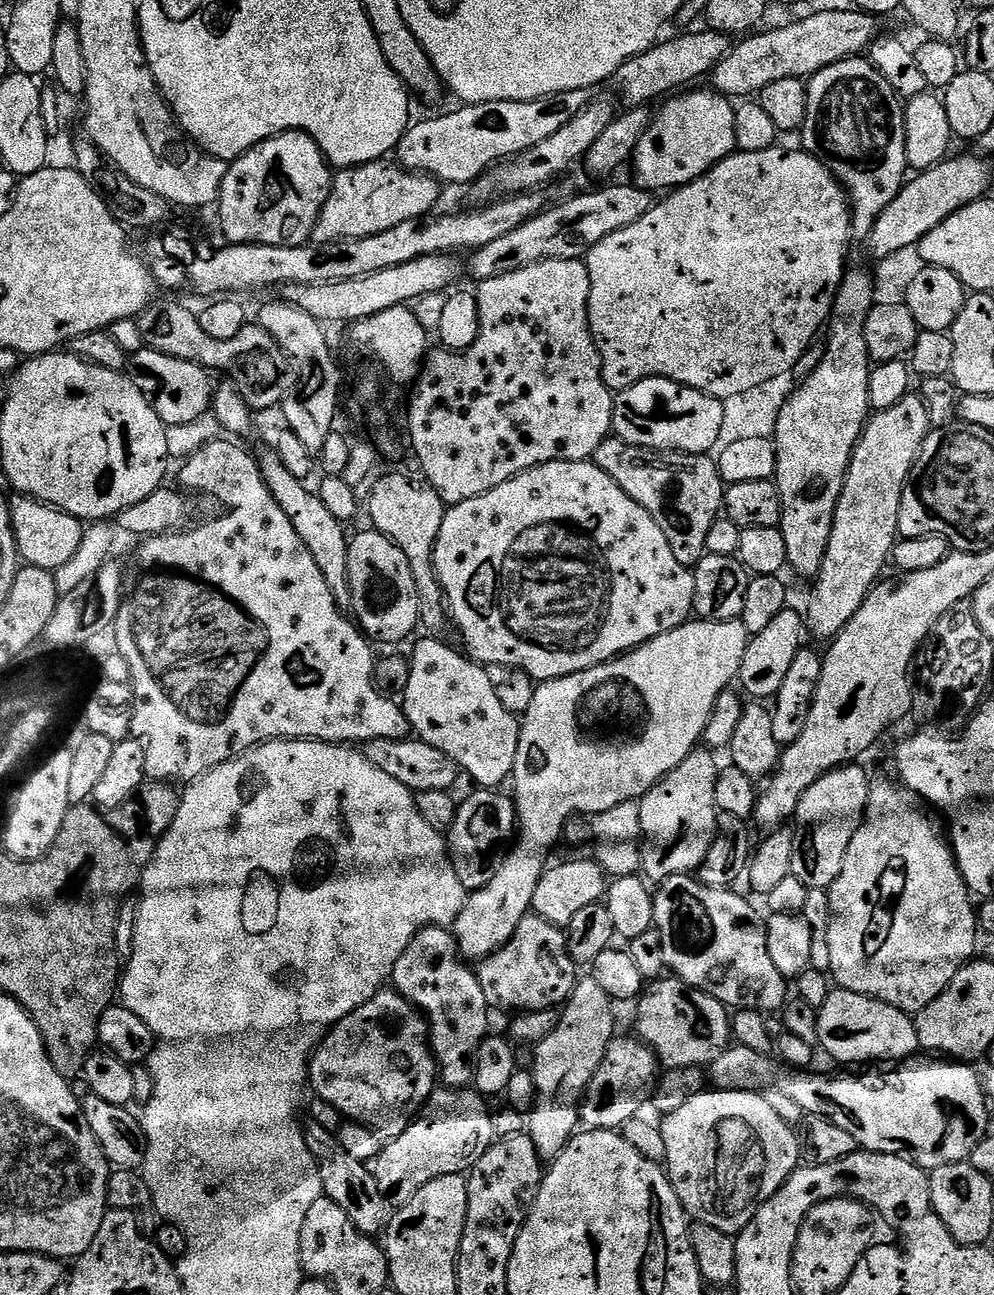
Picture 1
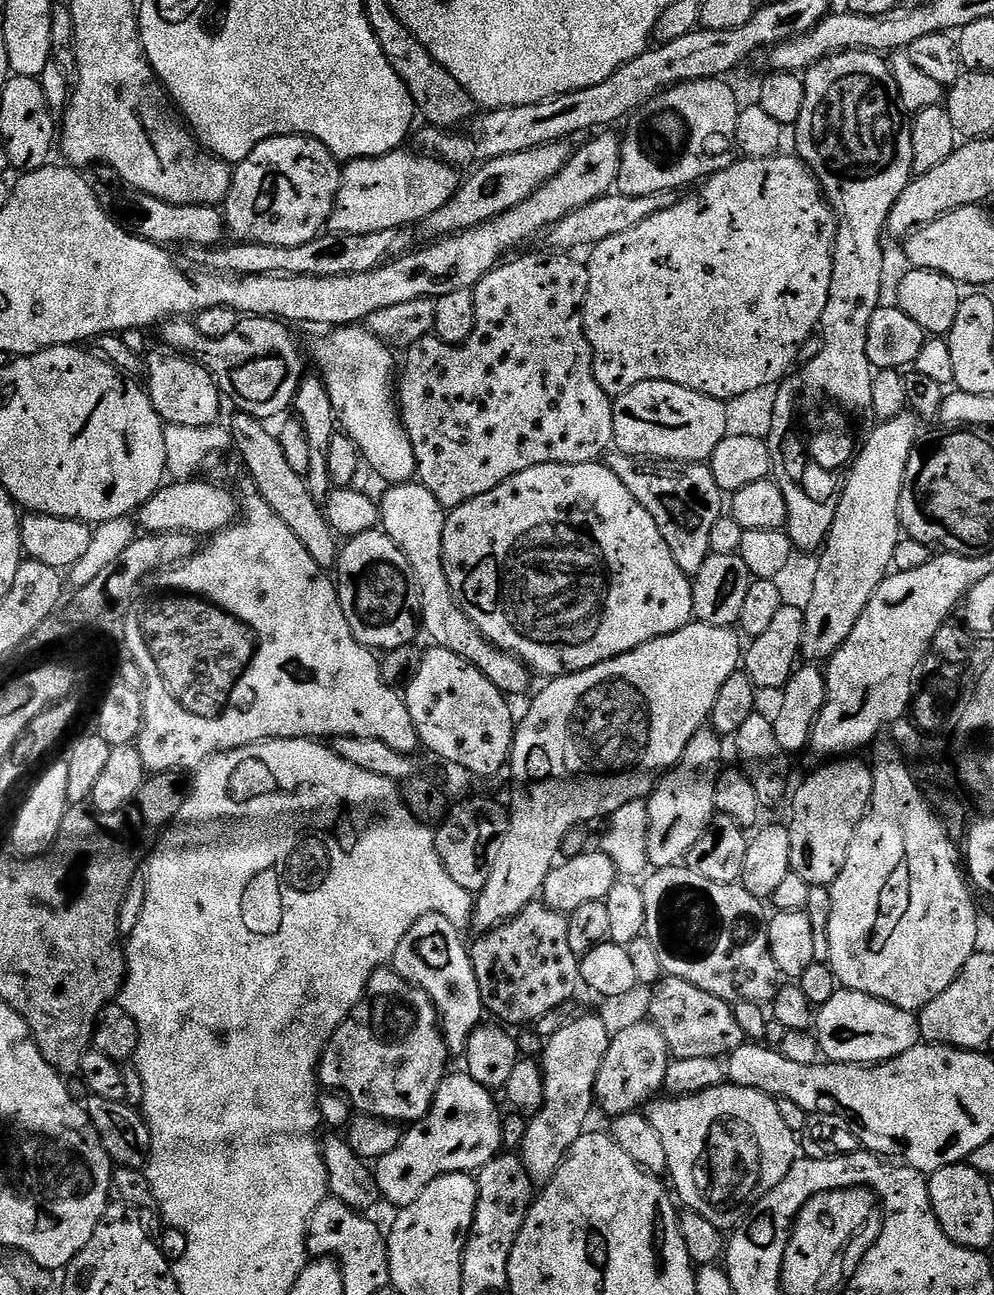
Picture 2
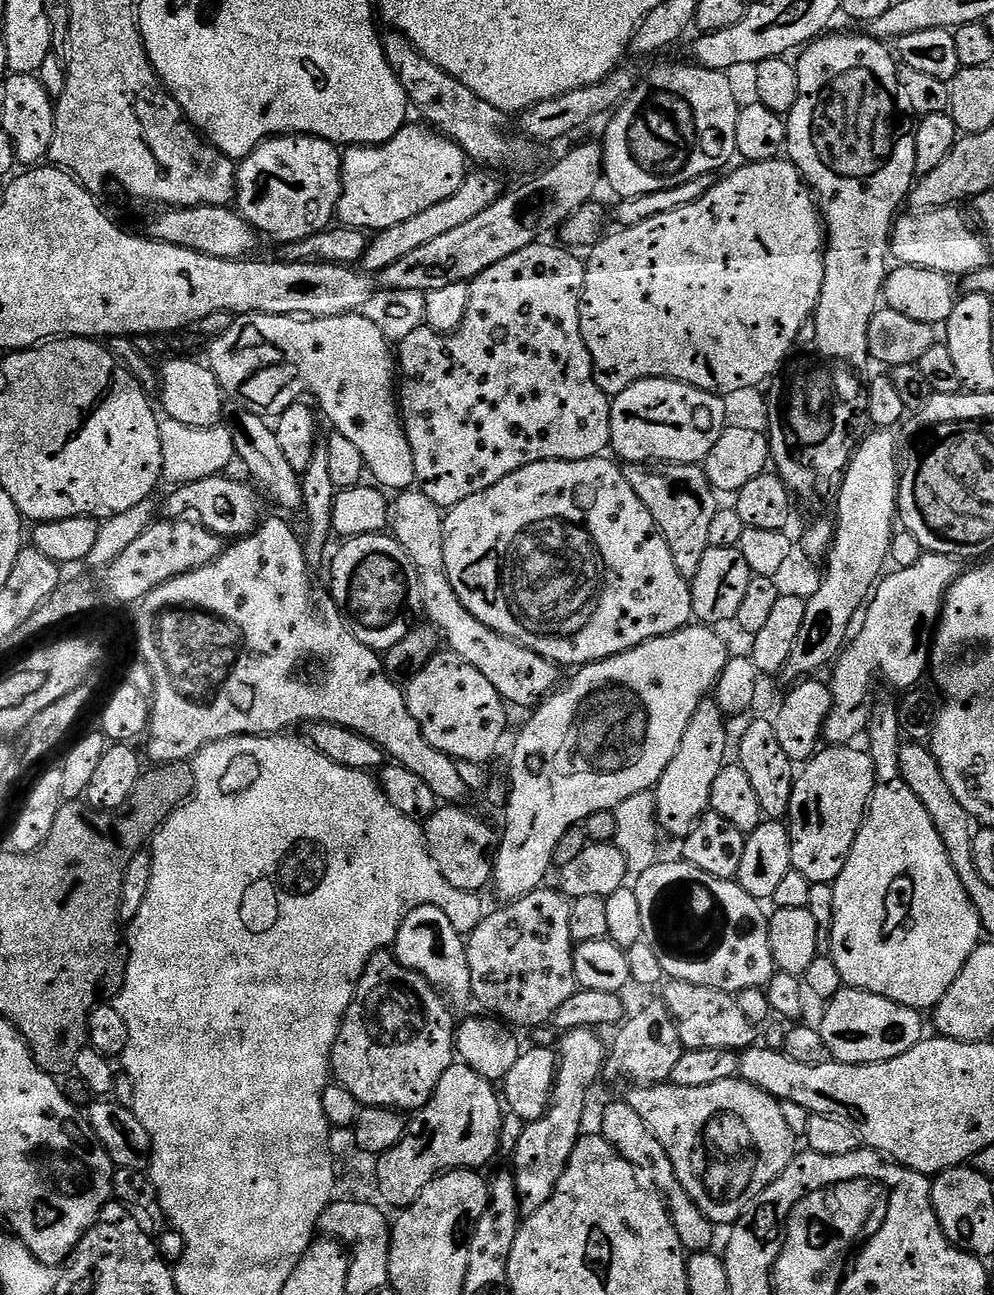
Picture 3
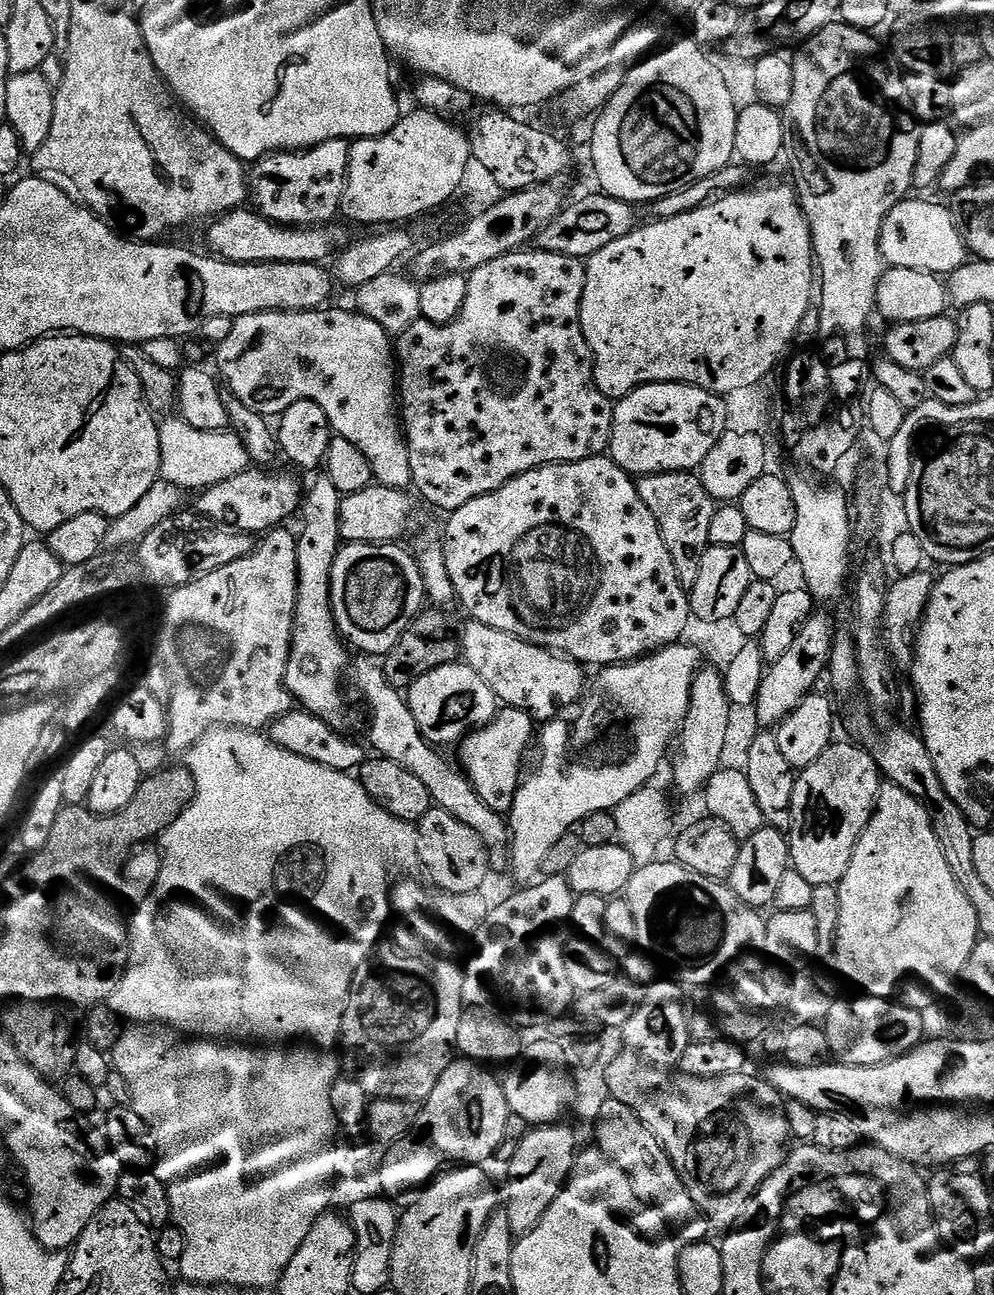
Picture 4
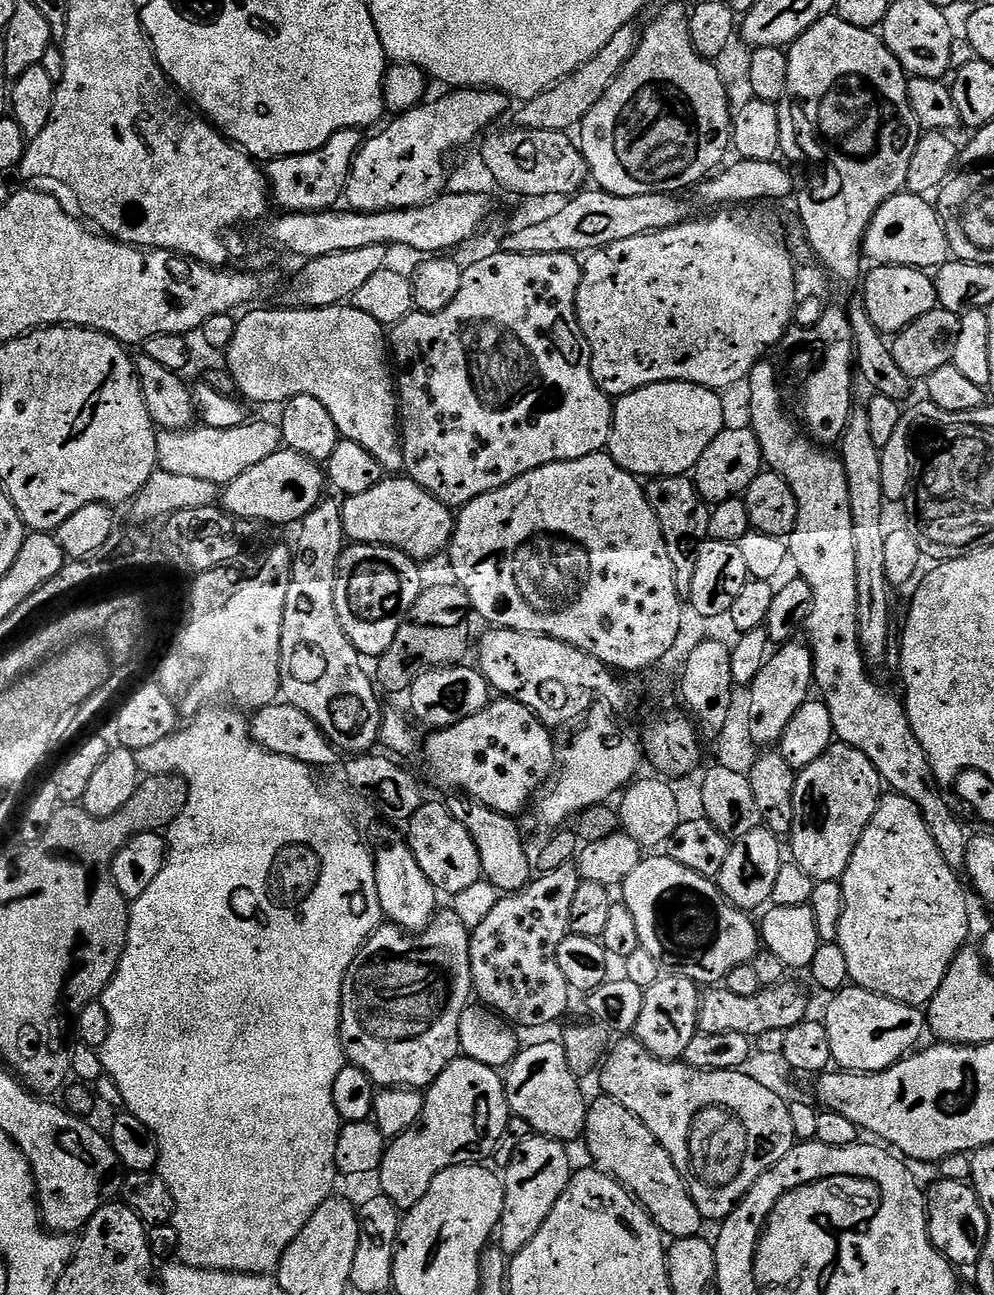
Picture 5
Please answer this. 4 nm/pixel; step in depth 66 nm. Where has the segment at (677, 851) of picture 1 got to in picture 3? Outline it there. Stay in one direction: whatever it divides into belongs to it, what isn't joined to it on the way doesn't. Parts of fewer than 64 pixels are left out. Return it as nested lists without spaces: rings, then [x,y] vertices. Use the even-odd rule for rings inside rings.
[[[715,699],[704,700],[698,710],[694,710],[694,718],[690,718],[690,726],[686,726],[686,734],[682,734],[678,754],[674,754],[670,766],[666,766],[654,789],[656,822],[661,833],[668,835],[669,832],[672,836],[683,838],[699,822],[700,817],[709,811],[710,790],[714,786],[714,778],[718,778],[729,759],[728,751],[730,745],[724,712]]]

